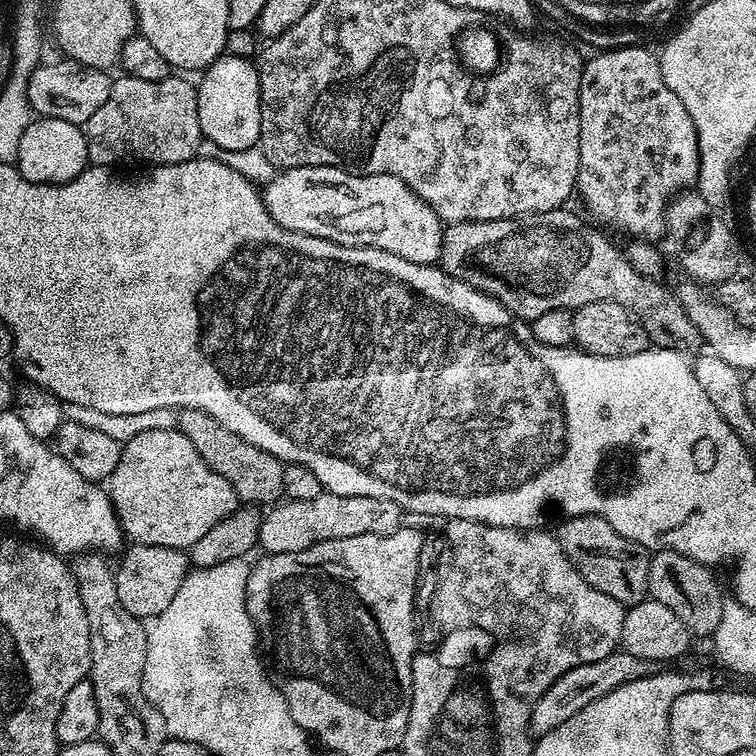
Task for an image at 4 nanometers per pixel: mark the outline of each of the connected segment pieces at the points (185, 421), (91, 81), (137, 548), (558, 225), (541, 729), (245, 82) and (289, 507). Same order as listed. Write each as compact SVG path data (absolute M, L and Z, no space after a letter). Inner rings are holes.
M201 408L183 409L178 416L178 427L186 438L190 438L190 442L194 442L194 450L202 454L206 466L222 474L241 501L252 506L272 506L284 496L284 464L274 454L246 442L246 438L238 438L238 434L226 430L218 418L210 418L210 414Z
M60 58L57 64L42 62L28 83L28 100L37 117L58 118L83 126L98 111L98 106L110 98L113 77L103 68L77 64L75 60Z
M149 544L131 545L120 564L115 567L115 588L118 600L130 614L141 620L152 620L170 606L171 599L190 571L190 556L185 549L150 546Z
M545 210L535 212L529 216L515 216L514 218L506 218L505 220L467 220L461 224L448 224L444 229L444 241L441 244L440 259L438 266L445 274L452 277L453 280L461 280L470 286L474 286L479 292L484 292L490 298L494 298L502 306L506 306L506 310L510 310L512 316L517 316L520 320L531 322L544 314L546 310L556 310L558 308L566 308L575 310L586 306L590 302L598 302L605 300L606 302L618 302L618 306L622 306L634 319L642 326L642 330L646 330L649 341L657 348L669 348L675 352L685 354L691 353L691 348L701 347L702 341L698 330L694 326L694 322L690 322L690 318L686 314L686 310L682 310L680 299L676 297L675 291L663 288L660 280L651 280L642 274L638 274L638 270L634 270L634 266L630 266L630 262L626 259L623 251L617 250L608 242L607 238L600 233L595 232L588 224L580 224L580 220L574 213L569 210Z
M623 650L606 654L606 658L598 658L598 662L586 662L582 666L574 666L574 670L566 670L566 674L562 674L562 678L558 678L558 682L554 682L554 686L550 686L546 694L542 694L542 698L530 714L529 733L536 738L550 734L550 730L558 730L562 722L574 718L578 710L586 710L590 702L598 702L598 698L610 694L610 690L618 690L618 686L634 682L643 676L652 676L657 670L657 661L634 658L634 654Z
M225 54L218 57L212 65L203 69L201 80L198 80L198 87L196 89L196 97L198 98L198 122L200 123L201 137L207 143L214 146L222 146L222 150L246 150L247 148L255 148L260 143L260 69L247 56L231 56Z
M320 491L318 498L306 502L285 499L263 513L260 522L259 547L265 553L306 550L323 540L354 538L358 534L394 534L401 525L401 508L386 498L343 496Z

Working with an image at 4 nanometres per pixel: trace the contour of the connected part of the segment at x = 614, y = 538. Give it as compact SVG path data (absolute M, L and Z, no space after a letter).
M569 516L559 521L558 539L570 562L602 594L610 594L618 603L631 606L648 596L649 549L638 542L622 538L606 518L597 516Z

